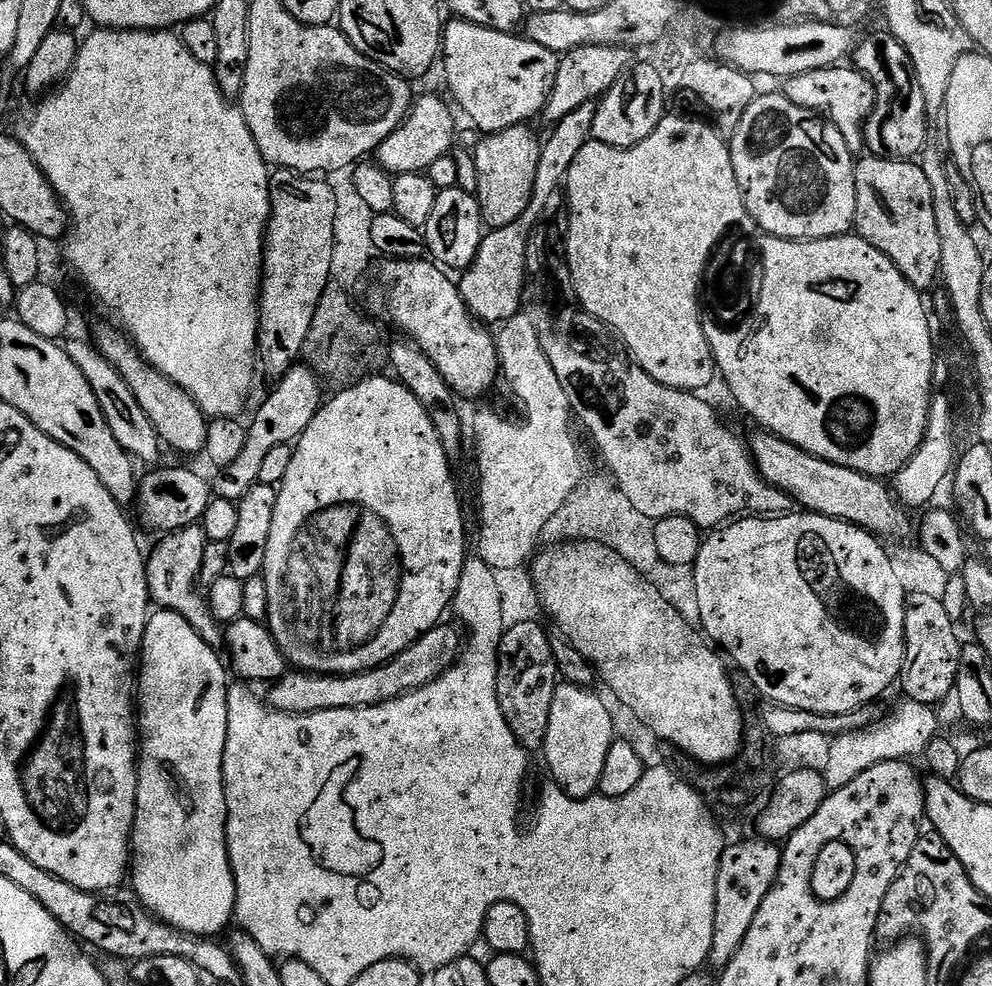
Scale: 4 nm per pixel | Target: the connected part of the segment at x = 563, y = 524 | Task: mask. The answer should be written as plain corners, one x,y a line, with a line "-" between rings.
608,473
594,478
589,477
581,483
573,494
570,494
562,509
554,518
550,518
543,527
542,538
551,543
561,543
563,540
598,541
620,553
636,570
652,585
656,586
667,601
670,601
682,618
693,626
699,625
699,601
697,582
693,575
693,567
672,566
662,561
655,542
656,521
639,513
626,494
617,487
617,480

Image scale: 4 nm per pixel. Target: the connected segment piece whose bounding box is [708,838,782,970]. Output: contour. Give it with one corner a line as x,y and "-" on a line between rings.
763,838
755,839
729,843
718,862
718,886
714,890
714,942
708,955
708,964
716,970
728,965
738,946
742,946
742,938
746,938
746,930
750,930
750,922
754,922
762,898
770,894
780,869
781,845

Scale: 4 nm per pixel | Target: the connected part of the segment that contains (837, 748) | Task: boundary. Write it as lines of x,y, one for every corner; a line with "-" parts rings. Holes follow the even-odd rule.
902,700
882,722
872,723
858,731
835,735
830,741
829,761
822,771
831,778
837,772
840,778
851,778
858,772
870,770
878,762
914,760
923,757
933,739
938,736
936,730
936,711
931,704
-
880,722
880,723
879,723

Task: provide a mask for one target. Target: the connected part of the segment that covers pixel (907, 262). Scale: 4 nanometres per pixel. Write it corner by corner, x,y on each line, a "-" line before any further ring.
868,154
855,161
856,165
856,222
855,231
863,240
870,243
910,282
910,286
927,290
932,283
940,280
940,263
942,262
942,242
938,239
938,226
934,223
934,202
930,194
930,182
922,174
919,163
912,160
887,160

